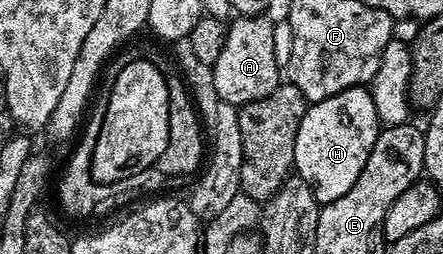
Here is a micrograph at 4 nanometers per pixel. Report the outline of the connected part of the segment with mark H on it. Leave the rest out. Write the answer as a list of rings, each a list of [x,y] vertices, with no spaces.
[[[353,86],[344,92],[336,92],[336,96],[328,96],[307,105],[304,120],[300,120],[300,132],[296,132],[294,170],[308,184],[316,201],[325,204],[340,200],[340,196],[344,196],[344,192],[356,184],[356,176],[360,176],[360,172],[364,172],[364,164],[368,164],[368,156],[376,144],[379,129],[376,104],[372,104],[372,96],[366,86]]]

